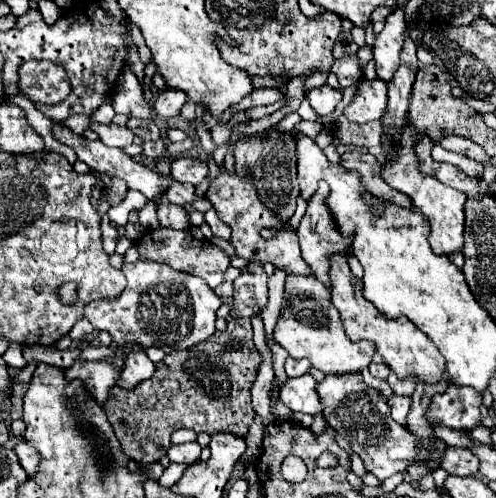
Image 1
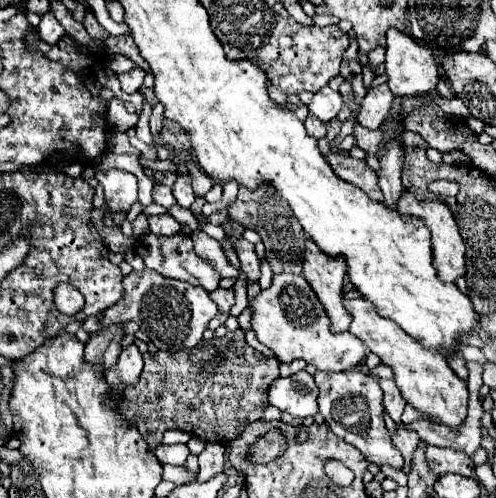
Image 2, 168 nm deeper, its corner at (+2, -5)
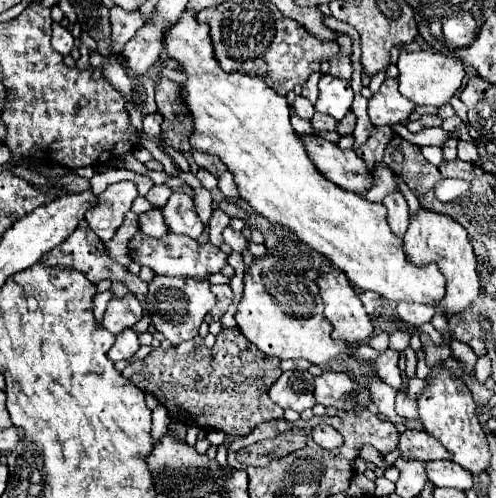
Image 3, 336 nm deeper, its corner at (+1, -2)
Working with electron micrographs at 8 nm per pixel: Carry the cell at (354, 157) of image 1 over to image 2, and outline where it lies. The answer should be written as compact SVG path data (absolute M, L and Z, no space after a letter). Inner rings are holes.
M333 151L327 155L327 163L333 167L337 177L341 177L343 181L355 183L359 189L363 189L369 195L369 199L383 201L383 193L379 191L377 175L365 161L359 161L355 157L345 157Z

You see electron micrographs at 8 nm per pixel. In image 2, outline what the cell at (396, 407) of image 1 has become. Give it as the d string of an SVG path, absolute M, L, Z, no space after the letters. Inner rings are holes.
M397 423L397 431L391 435L391 441L395 443L395 447L397 447L397 449L403 453L403 457L405 457L403 471L409 471L411 453L413 453L413 451L415 451L415 447L417 447L419 435L415 435L415 431L411 431L409 427L403 427L401 423Z

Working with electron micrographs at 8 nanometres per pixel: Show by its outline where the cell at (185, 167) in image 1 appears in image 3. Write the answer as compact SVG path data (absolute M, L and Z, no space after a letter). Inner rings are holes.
M174 192L168 204L162 208L164 222L172 234L182 234L190 238L198 238L204 230L198 214L194 212L194 202L184 192Z

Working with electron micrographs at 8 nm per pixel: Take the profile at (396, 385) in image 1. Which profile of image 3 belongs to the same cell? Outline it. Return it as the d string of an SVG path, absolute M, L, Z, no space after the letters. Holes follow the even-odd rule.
M398 392L398 396L396 396L396 414L406 418L406 420L418 420L416 400L408 398L404 392Z

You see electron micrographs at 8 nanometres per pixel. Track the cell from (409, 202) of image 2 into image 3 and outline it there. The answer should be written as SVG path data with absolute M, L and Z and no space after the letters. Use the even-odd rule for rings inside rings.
M420 210L410 218L410 228L404 236L404 252L408 256L408 262L416 266L428 266L436 262L438 270L446 278L446 296L440 300L438 308L446 318L452 318L456 314L462 314L480 294L480 280L478 280L478 260L472 252L472 246L468 242L468 236L464 228L452 220L450 216L436 214L430 210Z

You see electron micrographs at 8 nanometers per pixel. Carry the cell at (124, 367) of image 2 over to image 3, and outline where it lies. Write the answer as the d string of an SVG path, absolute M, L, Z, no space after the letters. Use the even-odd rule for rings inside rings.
M124 330L116 336L116 342L114 346L108 350L108 358L112 362L120 362L120 360L130 360L140 348L140 342L138 342L138 336L134 330Z

